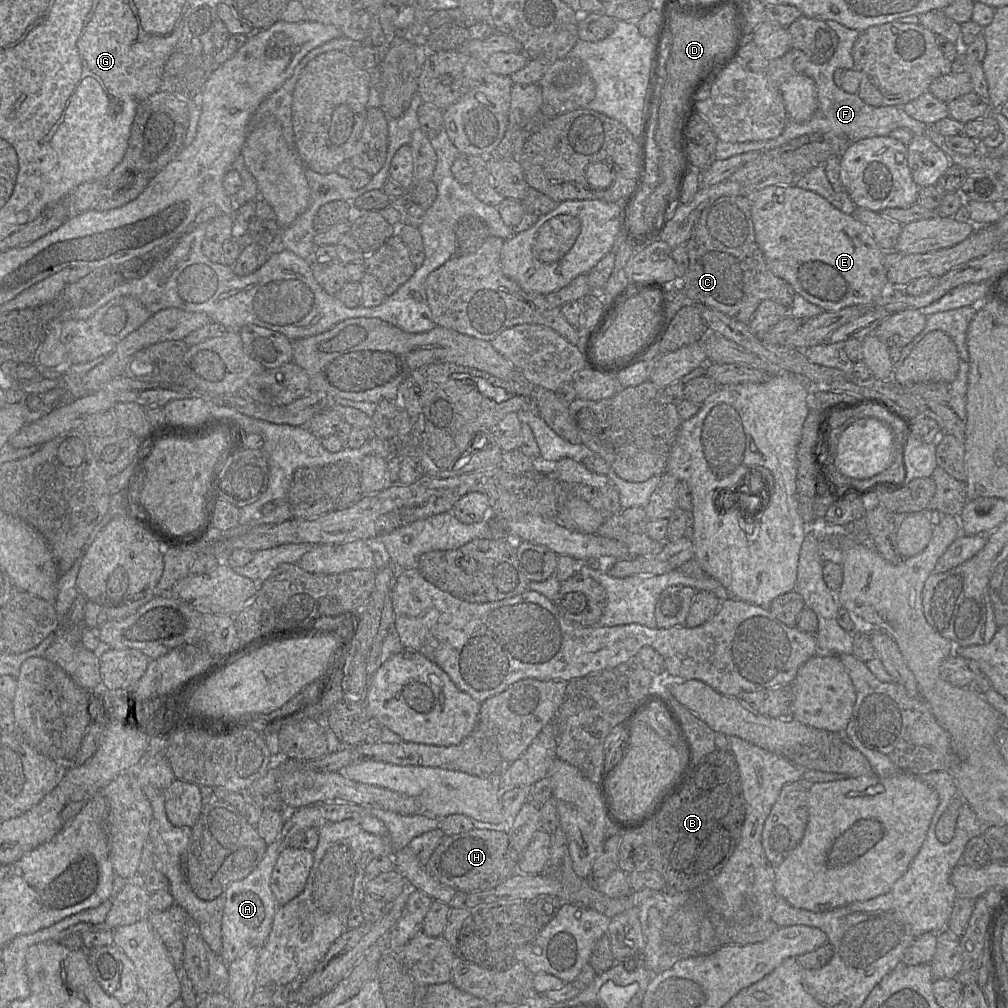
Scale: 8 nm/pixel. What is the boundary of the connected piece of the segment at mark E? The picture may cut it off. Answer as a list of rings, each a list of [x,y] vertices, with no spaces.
[[[776,184],[749,194],[755,240],[766,265],[776,276],[787,281],[795,293],[824,311],[839,311],[849,306],[871,306],[889,290],[884,266],[885,252],[868,228],[854,215],[835,208],[824,197],[795,184]]]

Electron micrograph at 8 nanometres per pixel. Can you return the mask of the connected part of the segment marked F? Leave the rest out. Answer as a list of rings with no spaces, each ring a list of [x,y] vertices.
[[[827,20],[826,23],[836,32],[838,44],[833,56],[826,63],[810,62],[804,71],[806,76],[814,80],[817,87],[818,106],[812,118],[803,123],[788,118],[783,132],[773,139],[735,143],[718,140],[715,148],[716,160],[728,159],[734,155],[750,151],[765,152],[780,147],[794,138],[812,133],[845,135],[851,143],[865,138],[889,136],[892,131],[899,128],[908,129],[913,135],[924,135],[926,133],[926,124],[910,117],[902,106],[873,107],[863,102],[858,94],[849,94],[837,86],[834,81],[835,70],[838,68],[854,69],[852,48],[860,32],[834,20]]]

